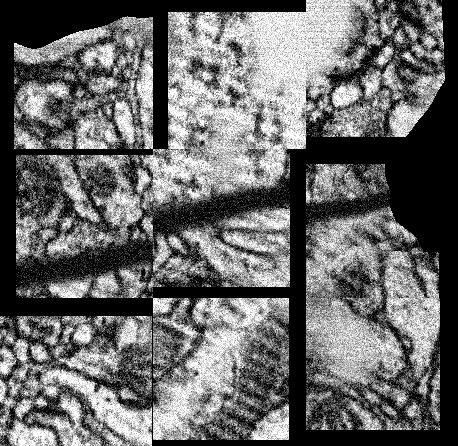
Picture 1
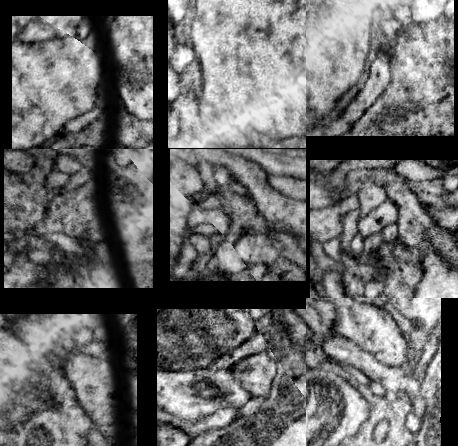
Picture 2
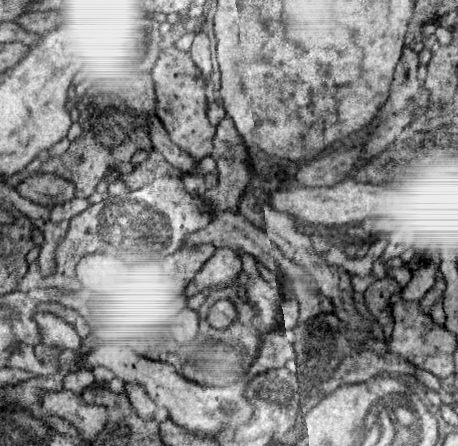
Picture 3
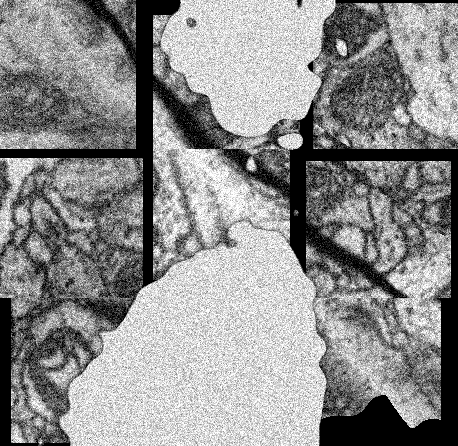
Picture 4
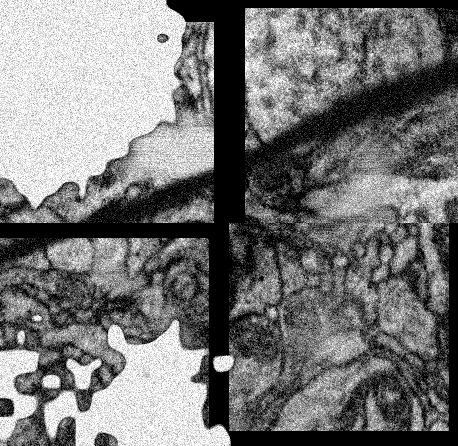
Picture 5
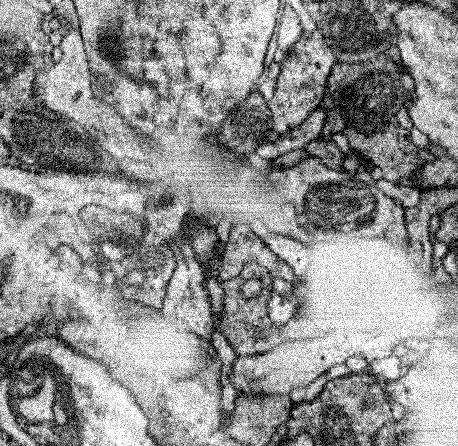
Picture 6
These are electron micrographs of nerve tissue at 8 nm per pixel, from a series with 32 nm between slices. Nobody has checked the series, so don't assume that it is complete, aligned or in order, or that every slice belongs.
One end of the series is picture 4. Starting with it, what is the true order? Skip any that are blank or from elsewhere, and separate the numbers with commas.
4, 6, 5, 3, 1, 2

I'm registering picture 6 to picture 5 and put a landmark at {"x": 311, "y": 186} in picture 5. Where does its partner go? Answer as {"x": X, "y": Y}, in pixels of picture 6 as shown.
{"x": 169, "y": 184}

